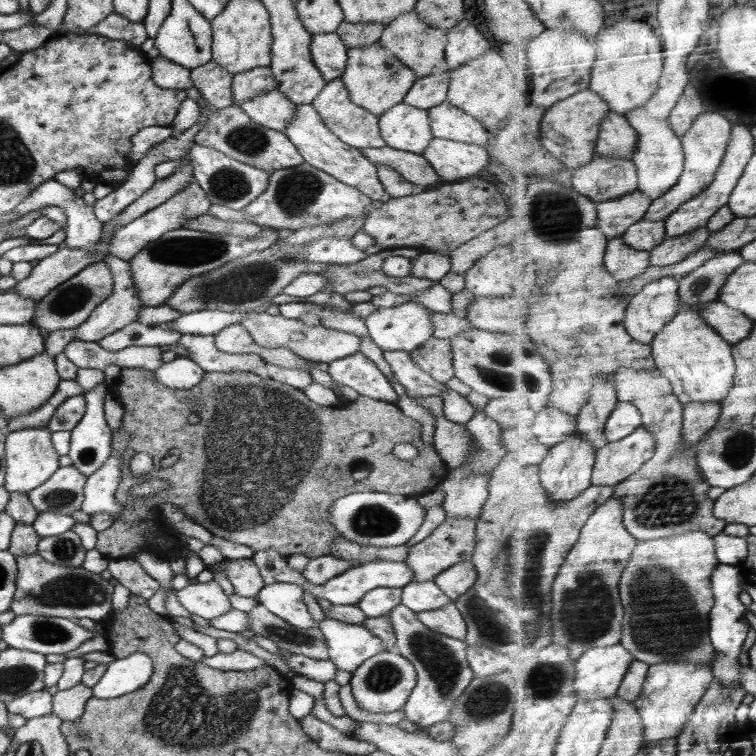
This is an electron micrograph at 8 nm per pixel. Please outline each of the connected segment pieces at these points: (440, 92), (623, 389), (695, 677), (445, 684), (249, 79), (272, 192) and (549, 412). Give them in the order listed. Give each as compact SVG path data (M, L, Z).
M448 71L417 77L402 99L402 103L427 111L429 108L438 106L438 104L447 100L448 89Z
M624 368L614 378L622 403L634 403L643 412L643 426L655 433L658 440L656 454L630 479L615 486L615 496L624 501L626 508L625 524L628 530L639 540L647 541L689 532L710 532L718 536L725 532L729 525L727 520L715 515L716 501L711 499L709 492L713 486L704 477L699 465L698 453L695 448L686 447L683 433L686 408L683 401L675 393L675 385L660 370L650 371Z
M670 662L651 665L647 683L644 685L644 694L636 702L633 702L643 714L644 724L648 728L647 746L660 743L665 739L679 738L716 679L714 664Z
M402 603L392 608L387 617L396 635L395 651L409 660L417 672L417 683L403 709L406 720L414 723L419 730L446 722L456 700L459 700L474 676L467 661L467 644L463 640L441 635L425 627L418 620L417 614Z
M256 67L233 75L232 96L239 106L253 96L276 88L277 82L269 67Z
M304 161L292 168L282 168L269 176L267 189L246 206L248 222L276 229L297 229L314 225L332 225L350 216L360 216L373 200L363 192Z
M546 406L537 413L537 419L530 429L537 434L542 444L554 446L578 429L578 423L579 415L568 414L560 408Z

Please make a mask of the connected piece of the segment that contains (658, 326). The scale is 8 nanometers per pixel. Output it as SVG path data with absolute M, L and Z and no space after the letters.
M675 276L657 280L648 284L629 304L627 331L636 341L652 344L684 306L680 280Z

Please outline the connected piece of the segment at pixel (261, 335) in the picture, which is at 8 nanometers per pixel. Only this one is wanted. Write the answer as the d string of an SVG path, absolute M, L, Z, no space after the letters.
M253 312L244 320L239 322L249 335L253 342L262 346L262 348L289 348L294 354L304 358L308 362L334 362L340 358L356 354L361 350L361 337L356 334L348 334L340 330L334 330L325 326L308 326L300 319L287 319L282 315L272 315L266 312Z

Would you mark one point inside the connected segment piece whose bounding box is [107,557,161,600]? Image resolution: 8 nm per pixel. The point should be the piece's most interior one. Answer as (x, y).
(127, 571)

